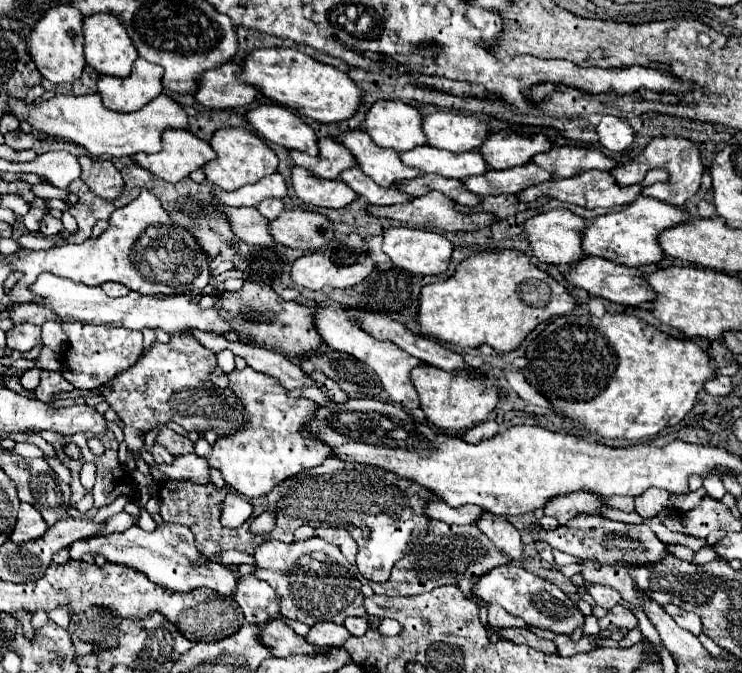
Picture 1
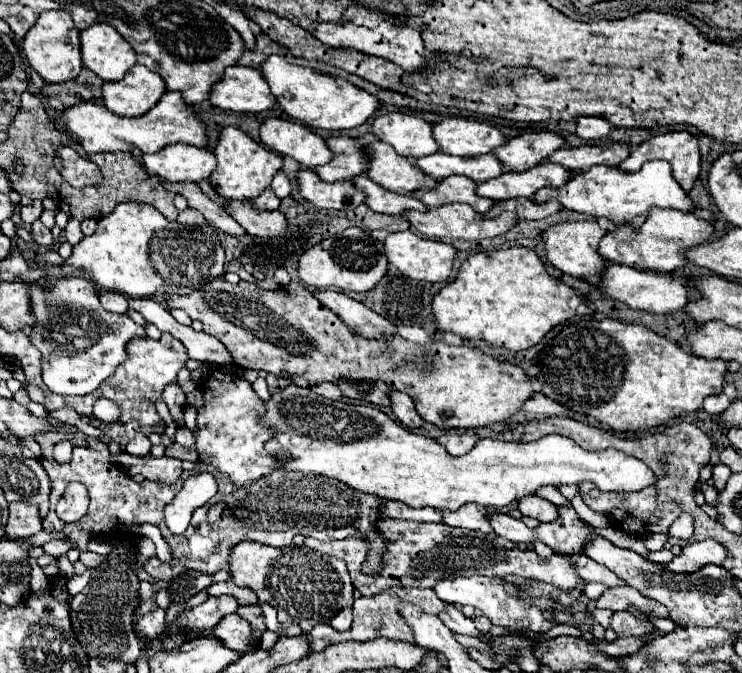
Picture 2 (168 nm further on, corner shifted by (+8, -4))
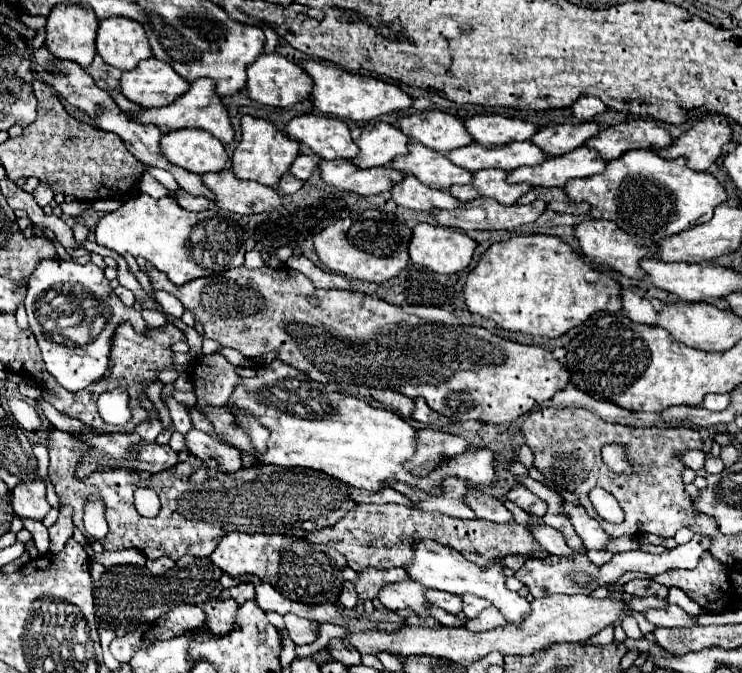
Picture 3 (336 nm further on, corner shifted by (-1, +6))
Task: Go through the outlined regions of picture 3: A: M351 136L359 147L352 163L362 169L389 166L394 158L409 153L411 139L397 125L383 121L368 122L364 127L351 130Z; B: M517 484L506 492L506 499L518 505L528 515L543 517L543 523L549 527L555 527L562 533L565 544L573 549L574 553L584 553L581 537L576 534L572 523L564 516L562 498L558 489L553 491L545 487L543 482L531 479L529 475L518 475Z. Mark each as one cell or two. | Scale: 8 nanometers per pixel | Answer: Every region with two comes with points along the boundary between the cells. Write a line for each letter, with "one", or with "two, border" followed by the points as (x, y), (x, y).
A: one
B: two, border (517, 484), (528, 488), (544, 502), (546, 510), (543, 516)

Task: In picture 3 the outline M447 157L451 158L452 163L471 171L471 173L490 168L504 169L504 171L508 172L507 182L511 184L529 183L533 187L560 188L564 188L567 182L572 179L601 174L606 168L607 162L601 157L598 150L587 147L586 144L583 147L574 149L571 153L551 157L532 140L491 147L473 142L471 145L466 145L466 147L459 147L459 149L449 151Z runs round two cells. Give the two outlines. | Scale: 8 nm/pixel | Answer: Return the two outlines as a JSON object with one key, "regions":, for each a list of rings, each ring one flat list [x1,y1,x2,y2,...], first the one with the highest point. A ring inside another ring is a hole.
{"regions":[[[532,140,491,147,473,142,466,147,449,151,447,157,451,158,452,163,471,173,490,168,511,172,525,166,540,165,549,160,545,150]],[[592,147,574,149,571,153,549,156,549,160,540,165,525,166,508,172,507,182,511,184,529,183,533,187,564,188,567,182,576,178,593,177,604,172,606,160]]]}

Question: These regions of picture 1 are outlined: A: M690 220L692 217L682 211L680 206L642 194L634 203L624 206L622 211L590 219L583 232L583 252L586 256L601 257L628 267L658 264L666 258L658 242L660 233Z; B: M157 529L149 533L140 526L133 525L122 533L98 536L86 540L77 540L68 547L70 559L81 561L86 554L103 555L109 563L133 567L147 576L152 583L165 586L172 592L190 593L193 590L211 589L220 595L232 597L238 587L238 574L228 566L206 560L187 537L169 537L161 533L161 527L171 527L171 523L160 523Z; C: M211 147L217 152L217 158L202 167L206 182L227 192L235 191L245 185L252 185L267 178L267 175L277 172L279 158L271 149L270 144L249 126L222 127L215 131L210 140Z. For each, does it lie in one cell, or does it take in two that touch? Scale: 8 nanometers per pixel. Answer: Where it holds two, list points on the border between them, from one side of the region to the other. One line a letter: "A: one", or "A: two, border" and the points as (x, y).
A: one
B: one
C: one

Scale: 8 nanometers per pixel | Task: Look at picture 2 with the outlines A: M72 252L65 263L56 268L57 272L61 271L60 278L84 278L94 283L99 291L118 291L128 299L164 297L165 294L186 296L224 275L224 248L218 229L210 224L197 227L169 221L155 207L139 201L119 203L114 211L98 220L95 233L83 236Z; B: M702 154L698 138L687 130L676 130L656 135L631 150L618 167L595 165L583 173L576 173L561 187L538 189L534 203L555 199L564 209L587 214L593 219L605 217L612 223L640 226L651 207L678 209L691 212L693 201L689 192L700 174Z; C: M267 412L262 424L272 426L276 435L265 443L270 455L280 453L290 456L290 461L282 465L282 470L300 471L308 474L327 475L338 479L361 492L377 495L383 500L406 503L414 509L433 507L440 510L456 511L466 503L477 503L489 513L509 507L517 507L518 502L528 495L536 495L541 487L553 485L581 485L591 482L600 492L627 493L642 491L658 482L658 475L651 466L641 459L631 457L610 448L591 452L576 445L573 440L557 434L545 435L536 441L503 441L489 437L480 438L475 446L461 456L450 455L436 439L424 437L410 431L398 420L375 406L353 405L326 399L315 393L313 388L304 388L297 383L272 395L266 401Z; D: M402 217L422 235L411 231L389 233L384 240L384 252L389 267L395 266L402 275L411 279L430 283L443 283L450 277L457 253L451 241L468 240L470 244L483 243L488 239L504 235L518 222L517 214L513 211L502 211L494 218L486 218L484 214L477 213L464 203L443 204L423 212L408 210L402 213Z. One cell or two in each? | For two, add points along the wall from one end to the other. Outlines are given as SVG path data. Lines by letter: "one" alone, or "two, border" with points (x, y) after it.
A: one
B: two, border (617, 167), (625, 172), (634, 172), (647, 161), (664, 159), (674, 180), (688, 194)
C: one
D: two, border (421, 235), (436, 239), (450, 242)

